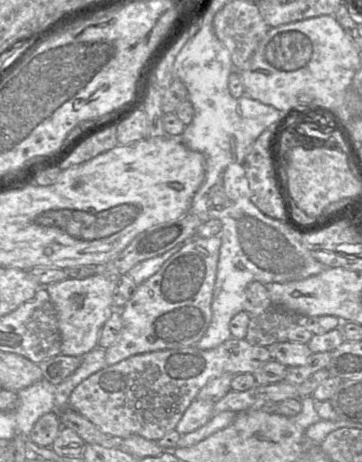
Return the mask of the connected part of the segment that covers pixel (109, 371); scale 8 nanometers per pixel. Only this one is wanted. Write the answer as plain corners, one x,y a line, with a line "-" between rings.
229,338
219,346
201,350
196,346
158,350
137,354
92,374
70,394
68,408
76,411
96,425
103,433
122,439
138,435
158,441
176,425
185,410
196,399
199,390
209,381
224,373
233,375
251,373
272,360
267,347
252,345
245,339

